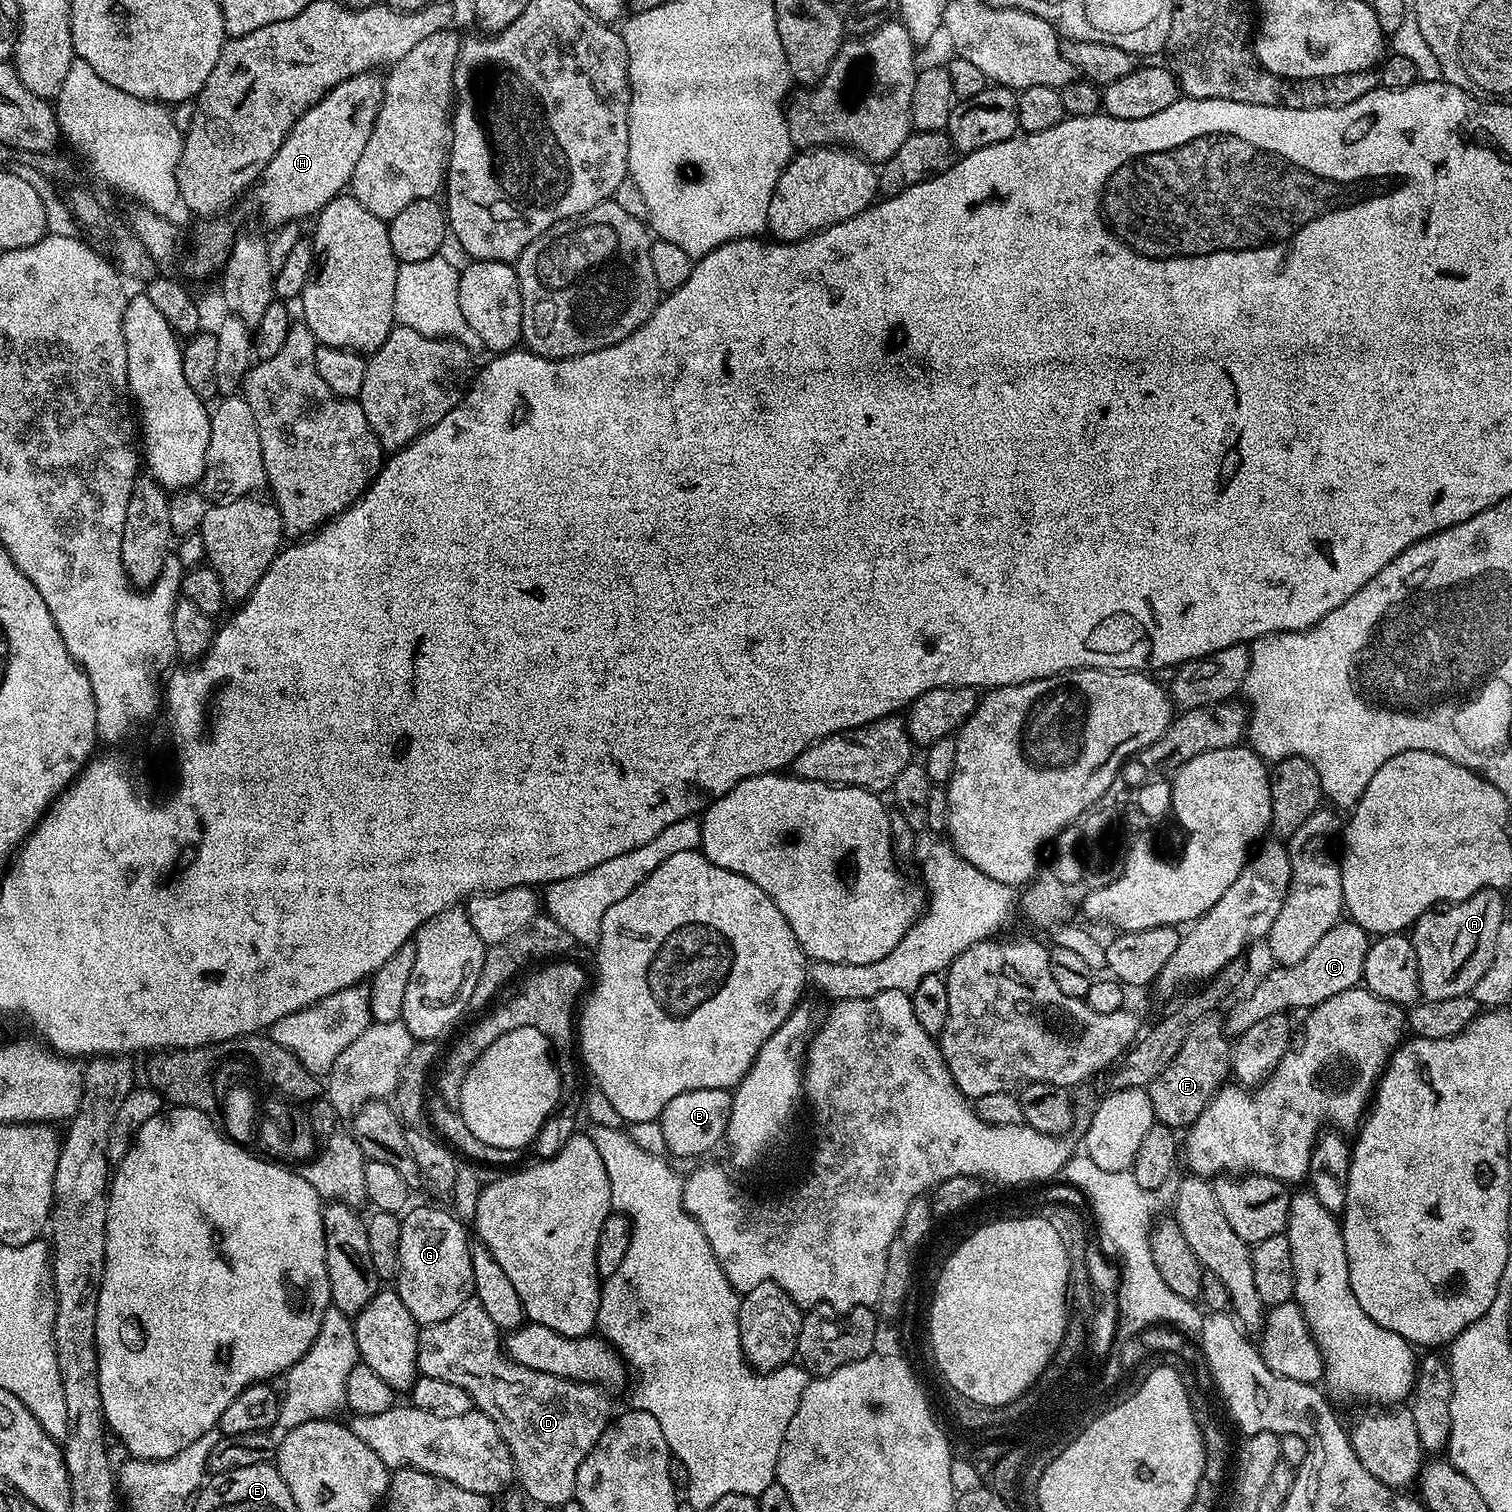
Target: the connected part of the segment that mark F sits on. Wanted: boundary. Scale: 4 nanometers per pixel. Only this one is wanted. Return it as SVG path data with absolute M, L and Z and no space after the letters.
M1205 1018L1199 1020L1186 1034L1186 1042L1182 1042L1182 1050L1174 1054L1174 1062L1158 1074L1146 1089L1150 1098L1150 1106L1154 1110L1156 1120L1173 1130L1187 1130L1193 1122L1206 1110L1212 1097L1224 1087L1230 1076L1232 1062L1232 1044L1224 1025L1219 1019Z

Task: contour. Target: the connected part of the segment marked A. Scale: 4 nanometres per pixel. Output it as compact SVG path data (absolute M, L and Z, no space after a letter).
M1483 888L1465 900L1458 900L1441 907L1429 910L1416 919L1410 929L1410 939L1414 946L1414 954L1418 954L1418 976L1420 978L1420 994L1424 1000L1449 1000L1459 996L1467 996L1478 986L1478 978L1490 970L1490 962L1494 962L1494 950L1498 946L1498 930L1506 922L1504 916L1504 900L1494 888Z

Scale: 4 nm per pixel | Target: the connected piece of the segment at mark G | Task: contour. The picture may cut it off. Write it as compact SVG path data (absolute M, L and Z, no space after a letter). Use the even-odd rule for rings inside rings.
M409 1207L403 1213L400 1229L400 1270L398 1291L406 1310L417 1325L433 1324L450 1318L473 1295L470 1232L456 1216L444 1208ZM400 1284L400 1285L399 1285Z

